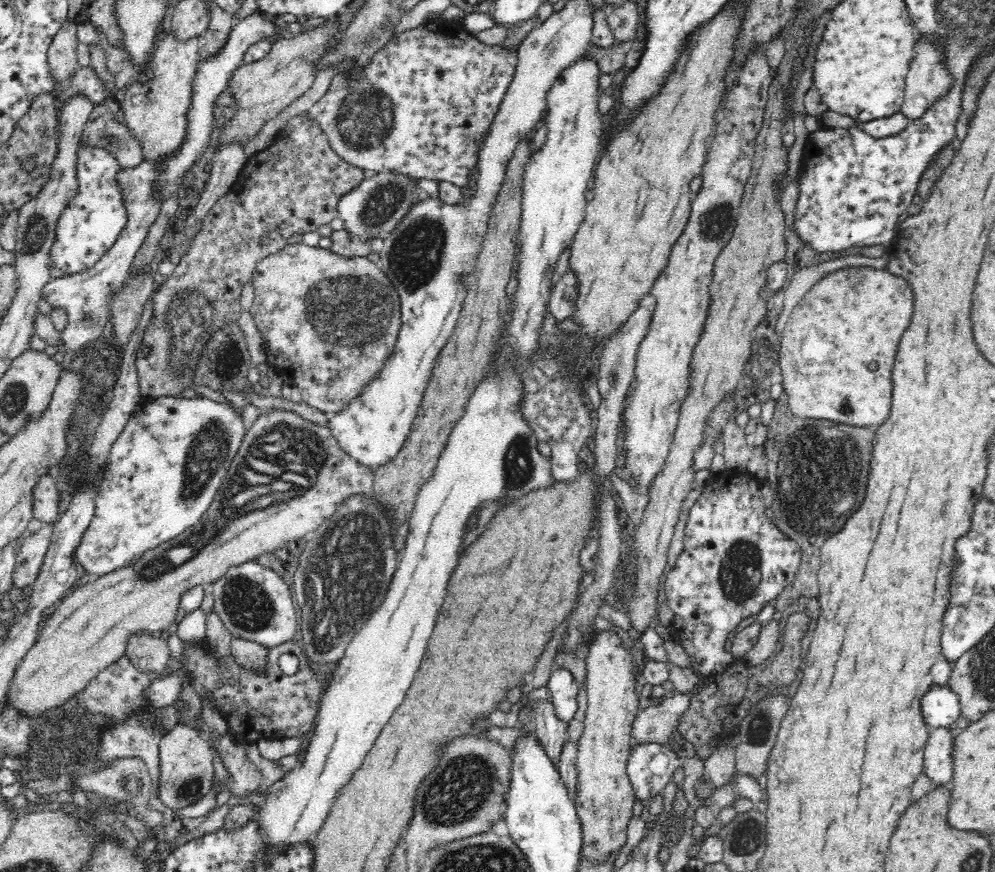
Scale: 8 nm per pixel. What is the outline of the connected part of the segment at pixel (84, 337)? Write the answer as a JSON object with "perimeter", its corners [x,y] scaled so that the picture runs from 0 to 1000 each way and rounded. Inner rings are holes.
{"perimeter":[[[142,185],[139,190],[121,190],[117,197],[117,212],[121,217],[121,226],[127,242],[127,257],[121,264],[119,273],[113,278],[113,282],[101,294],[101,298],[94,300],[94,305],[78,312],[66,312],[64,319],[54,319],[43,330],[43,341],[53,353],[63,354],[67,360],[68,374],[60,381],[62,393],[68,404],[76,404],[84,398],[86,392],[104,388],[107,352],[110,351],[111,334],[117,333],[121,323],[129,315],[137,290],[141,287],[145,274],[149,271],[151,259],[160,248],[161,234],[150,229],[150,214],[156,203],[153,189],[149,185]],[[85,361],[94,361],[91,370],[84,369]]]}

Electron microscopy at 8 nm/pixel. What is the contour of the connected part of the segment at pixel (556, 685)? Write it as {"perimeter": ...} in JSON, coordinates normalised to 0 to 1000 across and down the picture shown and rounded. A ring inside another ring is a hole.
{"perimeter":[[[557,763],[550,788],[554,794],[560,822],[567,828],[572,829],[581,814],[581,787],[571,767]]]}

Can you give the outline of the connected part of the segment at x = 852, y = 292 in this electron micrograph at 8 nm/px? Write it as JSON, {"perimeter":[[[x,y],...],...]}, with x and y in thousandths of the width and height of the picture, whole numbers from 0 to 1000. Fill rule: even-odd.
{"perimeter":[[[860,307],[860,310],[844,310],[840,314],[830,317],[828,321],[824,321],[820,328],[814,330],[814,335],[804,344],[804,349],[798,353],[796,362],[792,365],[788,385],[786,385],[786,399],[784,399],[784,422],[786,422],[786,431],[788,431],[787,450],[790,447],[792,456],[794,456],[794,468],[802,479],[828,479],[828,482],[840,482],[840,484],[848,484],[848,486],[856,486],[856,489],[884,489],[890,484],[892,475],[894,475],[894,454],[896,454],[896,438],[894,438],[894,429],[896,429],[896,415],[901,408],[901,397],[905,392],[905,383],[911,378],[915,362],[917,362],[917,333],[913,328],[913,323],[909,319],[903,319],[894,312],[876,307]],[[874,415],[880,415],[880,424],[876,427],[872,422]]]}

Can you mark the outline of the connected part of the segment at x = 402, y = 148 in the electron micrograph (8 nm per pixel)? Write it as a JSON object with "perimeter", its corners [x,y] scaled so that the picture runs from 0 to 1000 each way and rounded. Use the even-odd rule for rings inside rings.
{"perimeter":[[[428,23],[412,34],[406,34],[398,40],[380,62],[375,67],[373,75],[361,85],[361,88],[346,88],[346,86],[336,86],[333,92],[330,106],[311,126],[311,131],[319,138],[329,154],[330,163],[336,174],[344,180],[350,188],[374,197],[398,198],[413,202],[415,205],[428,204],[437,208],[450,208],[458,213],[466,216],[474,204],[475,192],[478,188],[478,177],[482,172],[484,158],[491,141],[495,138],[505,112],[509,109],[511,96],[515,92],[518,76],[520,75],[520,58],[514,54],[506,53],[505,49],[490,53],[478,44],[477,38],[458,30],[455,25],[441,23]]]}

